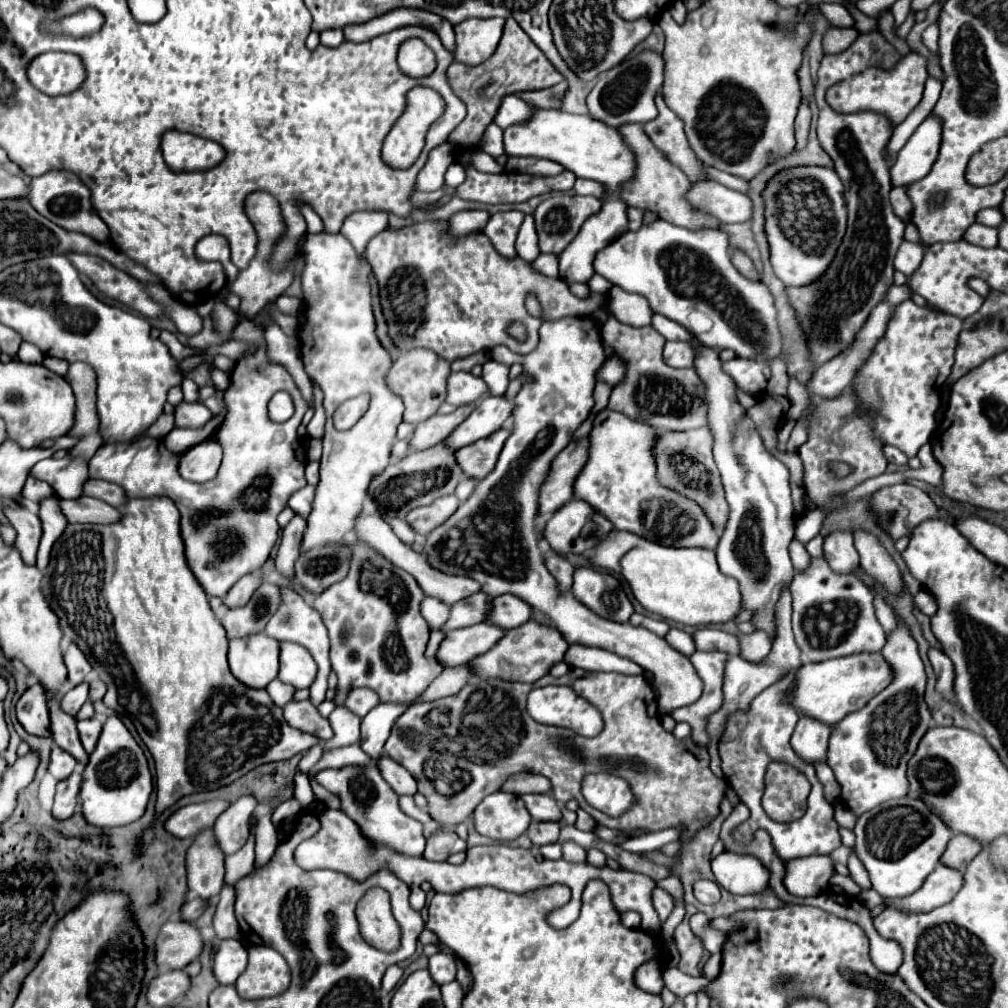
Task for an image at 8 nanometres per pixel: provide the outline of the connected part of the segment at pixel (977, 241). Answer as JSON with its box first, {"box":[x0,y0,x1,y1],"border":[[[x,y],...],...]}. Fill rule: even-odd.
{"box":[965,223,999,249],"border":[[[973,223],[967,231],[965,231],[965,241],[973,241],[973,245],[985,245],[987,249],[991,249],[993,245],[999,243],[997,239],[997,229],[993,227],[985,227],[979,223]]]}

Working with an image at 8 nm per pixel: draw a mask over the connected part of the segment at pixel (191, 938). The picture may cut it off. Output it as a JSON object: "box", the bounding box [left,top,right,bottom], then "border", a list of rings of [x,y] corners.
{"box":[157,919,203,969],"border":[[[183,919],[167,921],[157,937],[157,963],[169,969],[183,969],[203,951],[199,929]]]}

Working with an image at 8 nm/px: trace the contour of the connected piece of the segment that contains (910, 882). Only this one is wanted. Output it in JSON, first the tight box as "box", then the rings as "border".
{"box":[855,797,953,897],"border":[[[903,797],[881,803],[857,819],[855,853],[869,871],[871,885],[883,897],[907,897],[915,893],[939,863],[947,841],[953,837],[945,823],[927,809],[921,799]]]}

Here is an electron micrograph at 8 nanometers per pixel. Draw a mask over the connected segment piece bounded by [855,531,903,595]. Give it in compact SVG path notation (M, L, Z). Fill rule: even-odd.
M855 533L855 549L861 559L861 567L873 581L877 581L887 593L903 595L903 579L895 561L885 553L873 535Z

